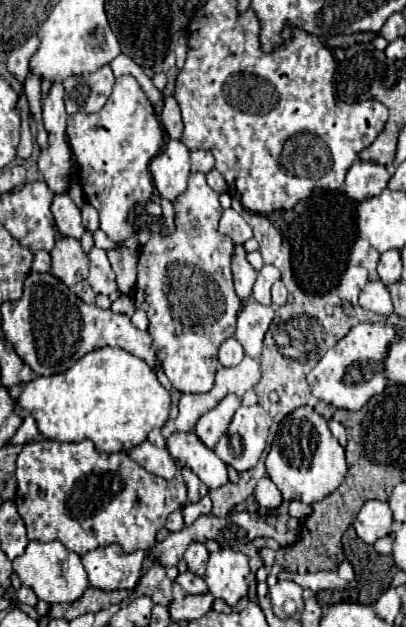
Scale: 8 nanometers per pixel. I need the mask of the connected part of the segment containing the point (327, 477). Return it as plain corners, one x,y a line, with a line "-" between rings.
304,405
284,417
280,423
278,435
266,457
266,471
274,485
280,489
284,501
300,499
302,503
316,503
330,495
346,477
344,449
332,437
328,421
312,407

